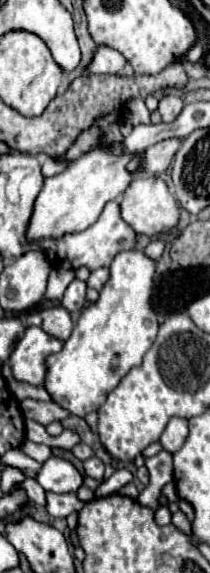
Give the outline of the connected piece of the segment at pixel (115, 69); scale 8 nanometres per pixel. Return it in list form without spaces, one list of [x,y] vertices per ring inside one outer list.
[[[97,46],[91,62],[85,68],[85,74],[119,74],[127,60],[123,58],[121,52],[109,48],[109,46]]]

